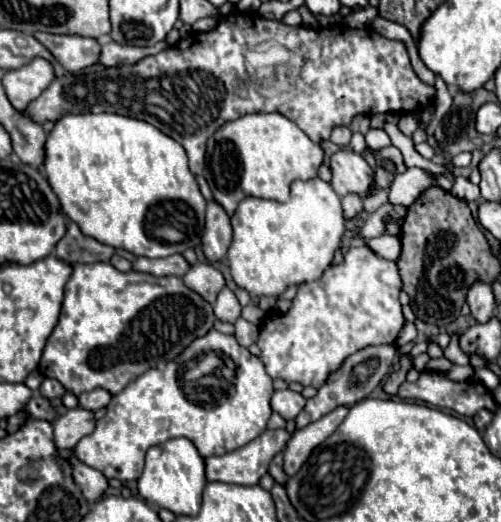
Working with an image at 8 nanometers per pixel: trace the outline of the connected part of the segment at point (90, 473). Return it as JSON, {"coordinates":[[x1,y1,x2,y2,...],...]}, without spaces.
{"coordinates":[[73,454,69,456,69,464,73,466,73,480,75,480,75,484,79,484,85,500,89,504,99,500,103,496,103,492,107,490,107,478,99,470,87,468,87,464,83,464,81,460,75,460]]}

